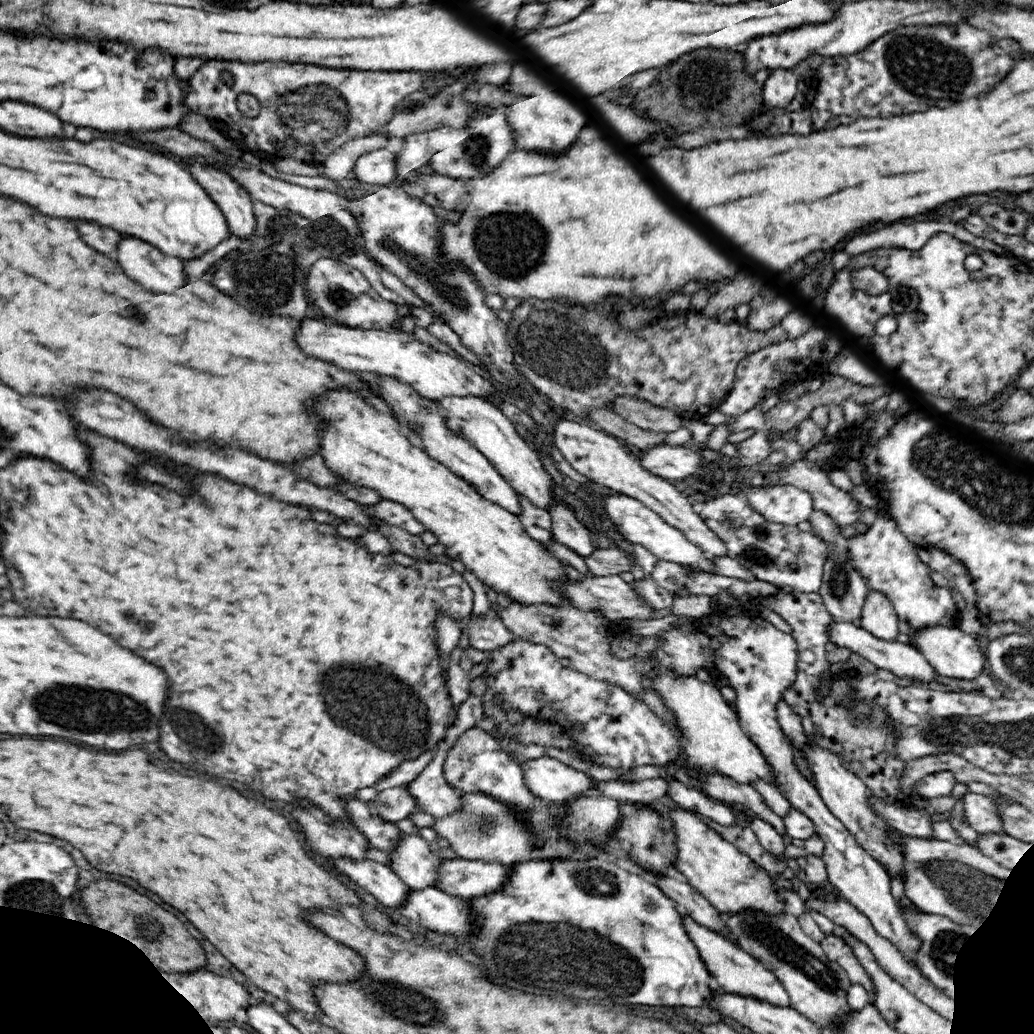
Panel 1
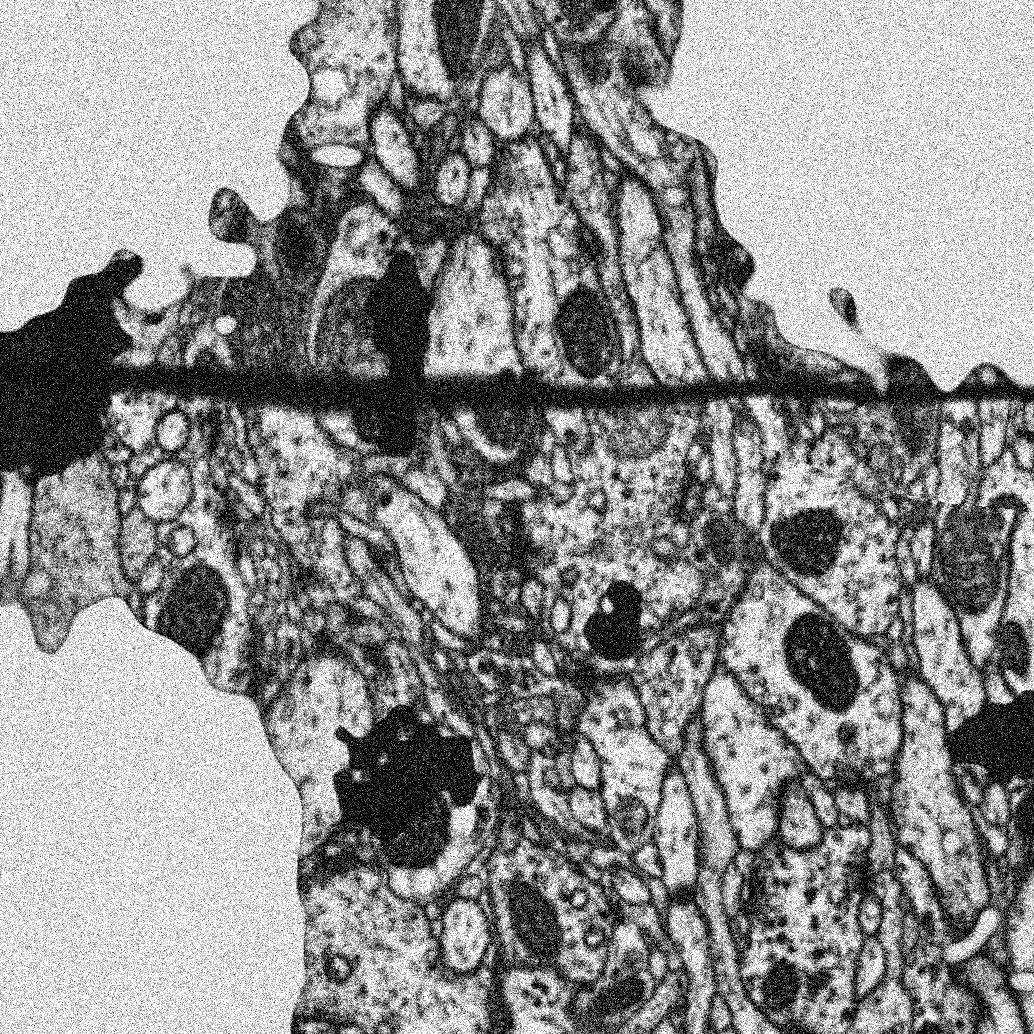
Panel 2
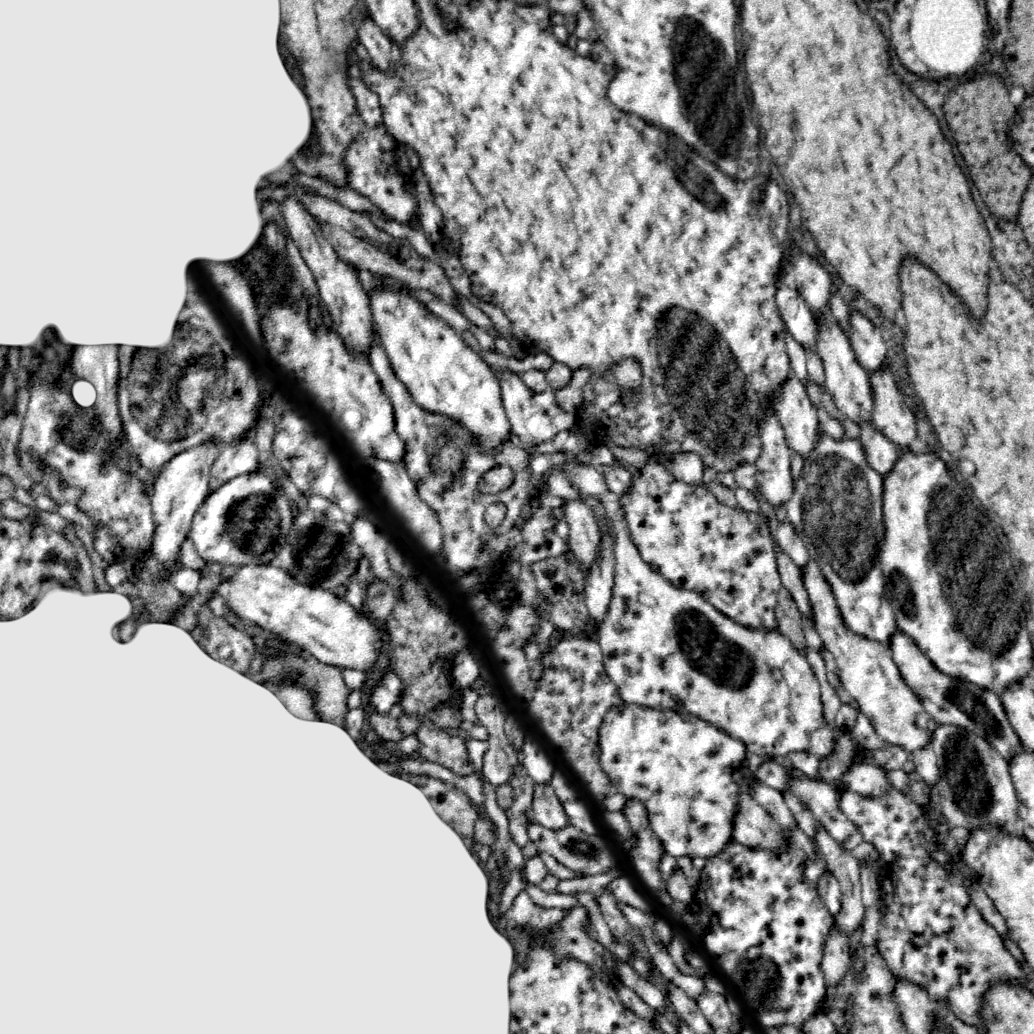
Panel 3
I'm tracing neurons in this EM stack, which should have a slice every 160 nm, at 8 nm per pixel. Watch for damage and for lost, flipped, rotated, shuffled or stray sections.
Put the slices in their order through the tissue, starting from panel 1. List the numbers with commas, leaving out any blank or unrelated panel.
1, 3, 2

